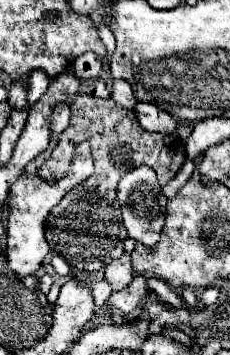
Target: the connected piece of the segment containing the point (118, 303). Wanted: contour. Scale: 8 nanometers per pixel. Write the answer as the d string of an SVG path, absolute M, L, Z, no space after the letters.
M135 275L133 281L131 281L131 285L125 287L123 291L113 293L107 303L109 303L111 307L117 307L121 313L127 315L127 313L131 313L133 309L137 309L137 307L141 305L143 297L149 295L149 293L151 293L151 291L149 291L149 287L147 287L147 279L145 279L143 275Z

